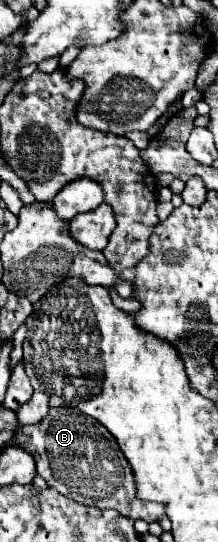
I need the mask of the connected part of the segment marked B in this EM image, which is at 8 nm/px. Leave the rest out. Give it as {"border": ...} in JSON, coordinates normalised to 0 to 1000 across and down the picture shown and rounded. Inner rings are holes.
{"border":[[[330,751],[229,755],[220,769],[202,769],[183,780],[128,784],[128,788],[101,784],[73,795],[73,817],[156,843],[174,876],[193,876],[239,902],[275,906],[284,913],[303,913],[376,932],[413,932],[413,935],[450,935],[450,939],[532,939],[550,950],[569,950],[587,958],[661,958],[670,965],[725,961],[743,950],[761,950],[752,932],[642,924],[624,917],[624,884],[606,884],[606,862],[587,858],[587,847],[569,843],[569,836],[550,836],[532,810],[440,773],[367,762],[358,755],[330,755]]]}

